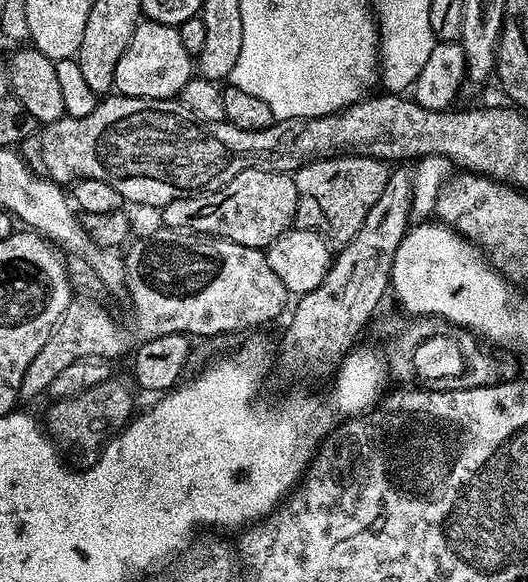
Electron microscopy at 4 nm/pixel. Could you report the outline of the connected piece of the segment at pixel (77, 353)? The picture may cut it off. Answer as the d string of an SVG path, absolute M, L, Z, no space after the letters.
M71 300L70 305L64 311L60 323L52 331L48 343L40 347L36 359L32 359L32 367L24 373L22 384L22 397L38 397L45 394L50 388L52 379L61 375L76 359L85 357L108 357L117 359L126 349L126 337L118 330L114 317L106 309L101 309L94 301Z

